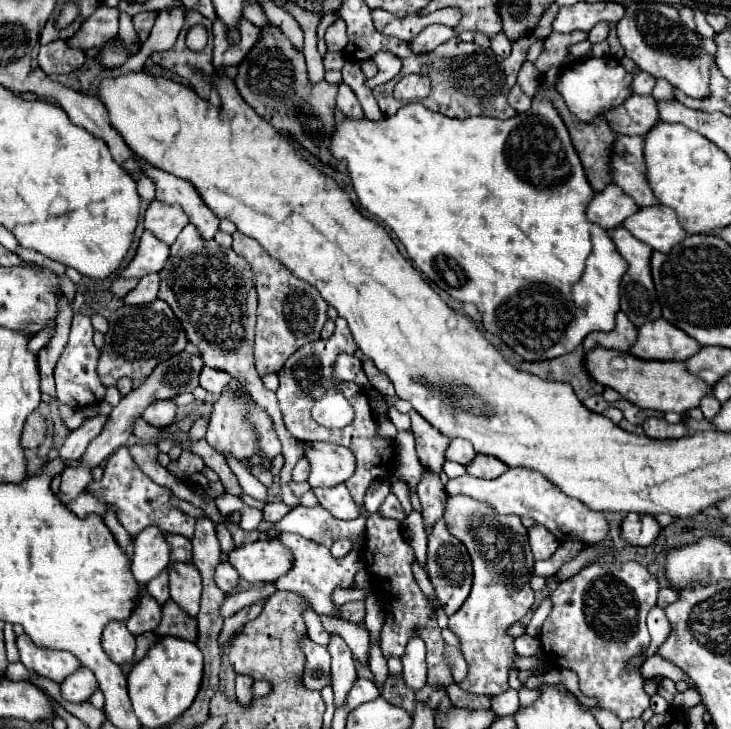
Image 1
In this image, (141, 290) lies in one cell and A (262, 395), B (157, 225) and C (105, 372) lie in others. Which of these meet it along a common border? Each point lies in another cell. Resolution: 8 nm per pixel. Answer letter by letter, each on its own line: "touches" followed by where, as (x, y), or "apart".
A: touches (159, 285)
B: apart
C: touches (141, 304)

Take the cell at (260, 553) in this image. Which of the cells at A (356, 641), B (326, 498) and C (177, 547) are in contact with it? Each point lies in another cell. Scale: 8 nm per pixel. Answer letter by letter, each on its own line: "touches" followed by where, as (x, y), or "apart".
A: apart
B: apart
C: apart

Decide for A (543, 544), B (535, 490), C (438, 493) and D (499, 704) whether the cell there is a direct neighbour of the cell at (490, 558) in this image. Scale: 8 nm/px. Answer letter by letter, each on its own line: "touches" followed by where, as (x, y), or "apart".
A: touches (529, 545)
B: touches (485, 504)
C: touches (444, 506)
D: touches (501, 693)

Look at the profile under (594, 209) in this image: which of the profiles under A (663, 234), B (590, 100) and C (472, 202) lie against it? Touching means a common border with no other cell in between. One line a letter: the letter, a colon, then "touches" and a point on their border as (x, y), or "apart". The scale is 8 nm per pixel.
A: touches (629, 215)
B: apart
C: touches (592, 221)

